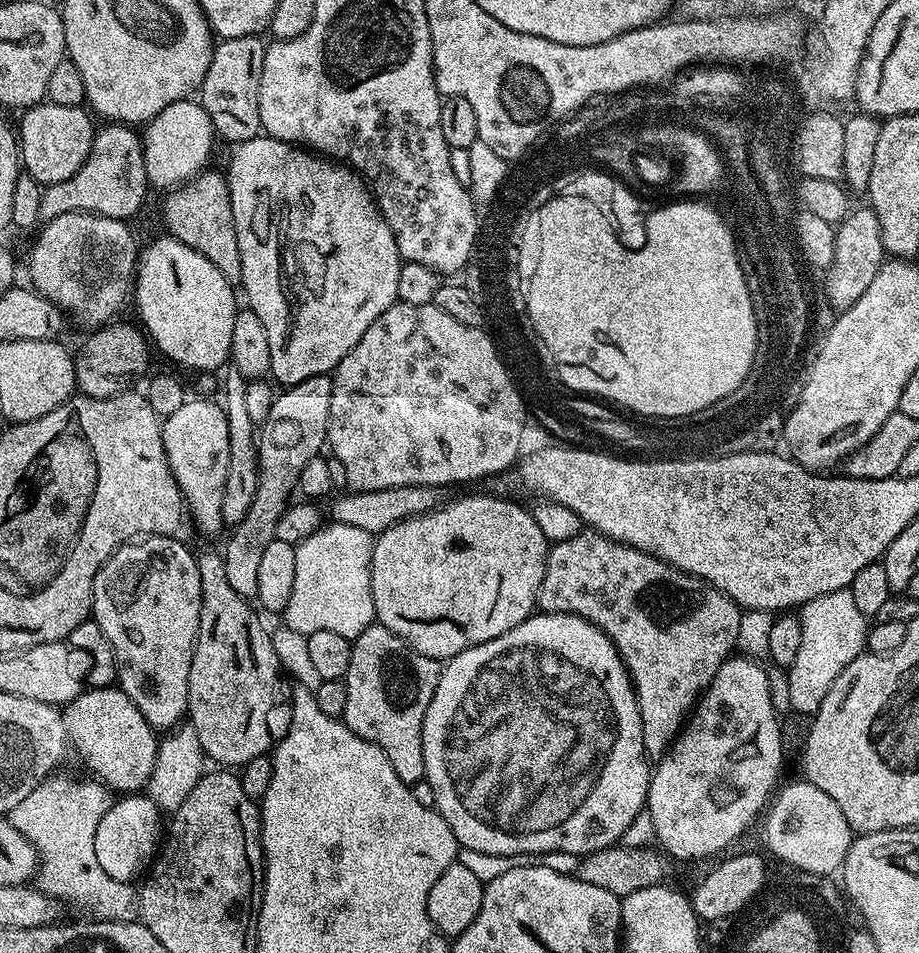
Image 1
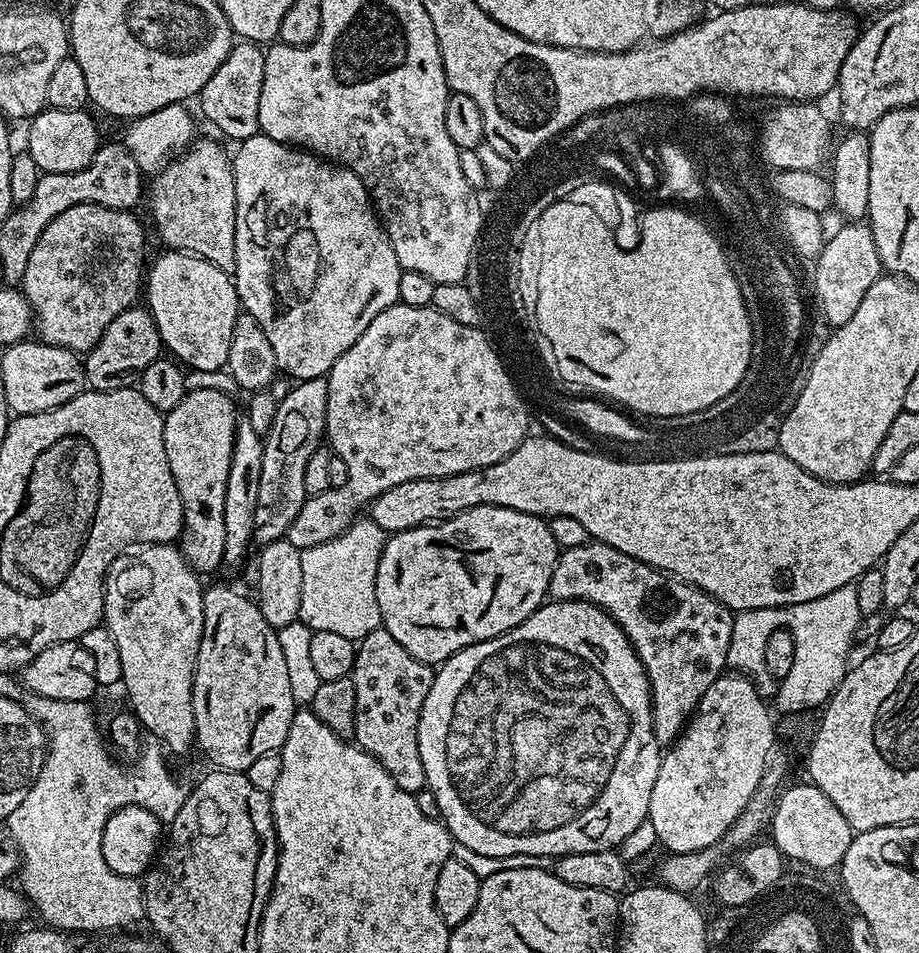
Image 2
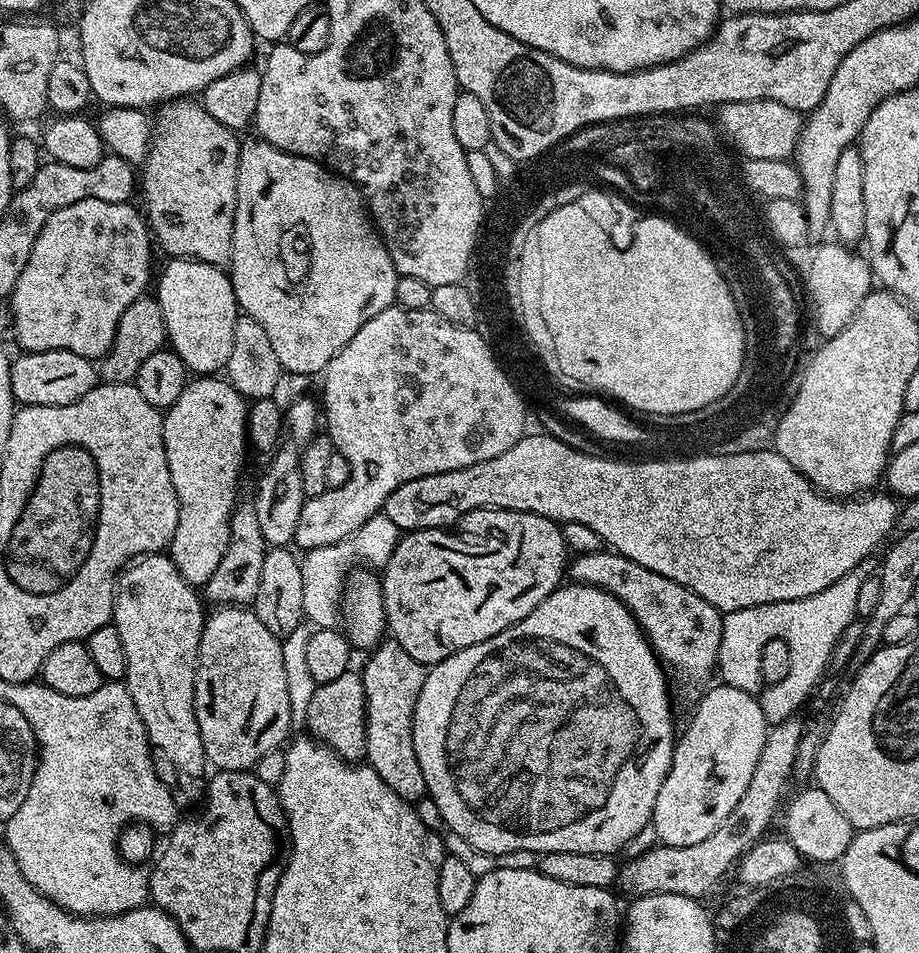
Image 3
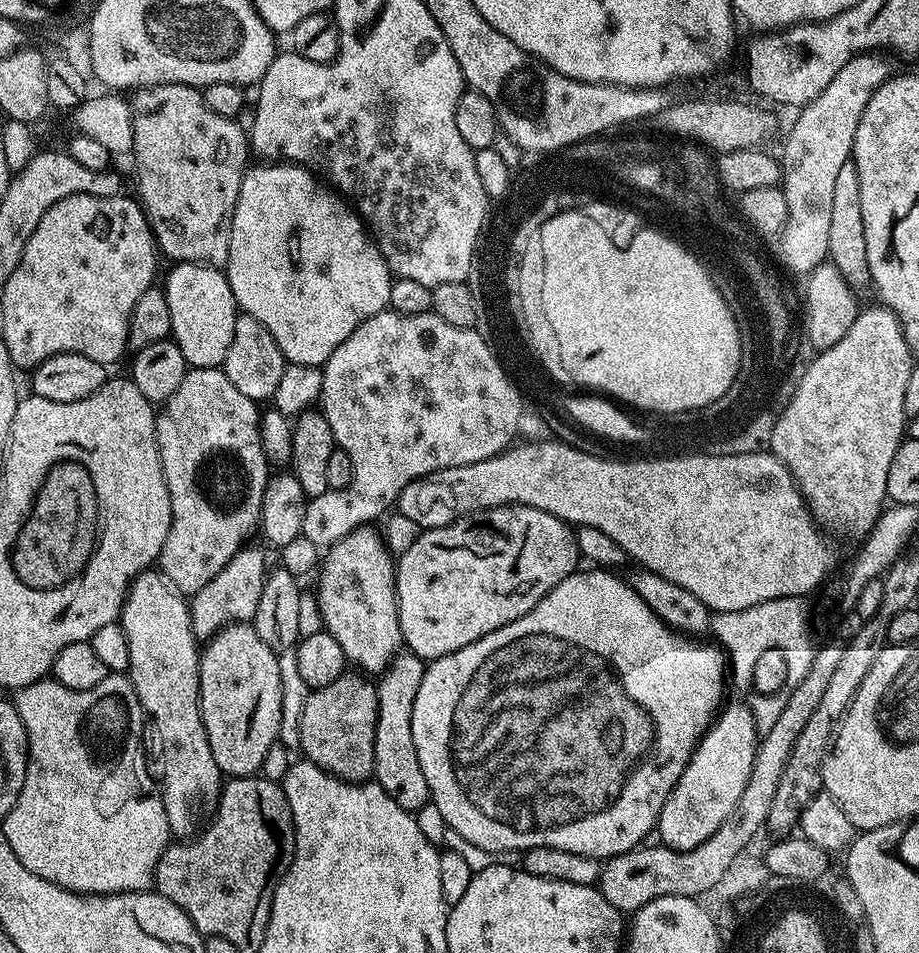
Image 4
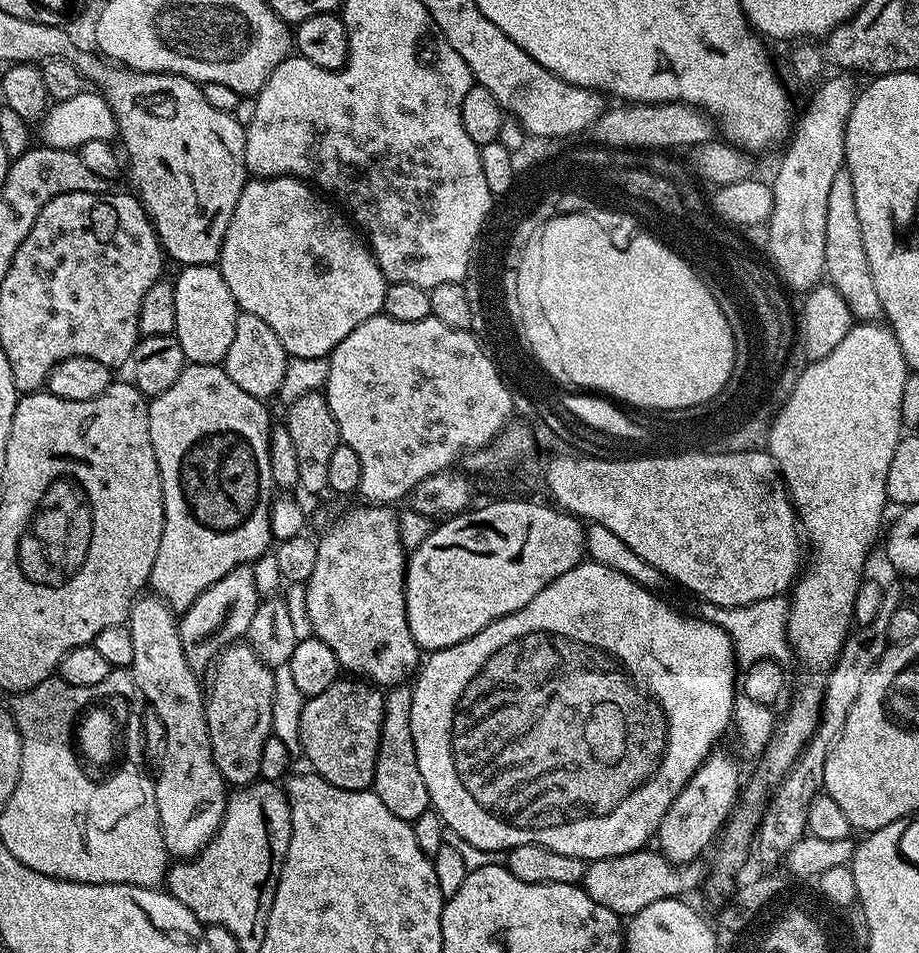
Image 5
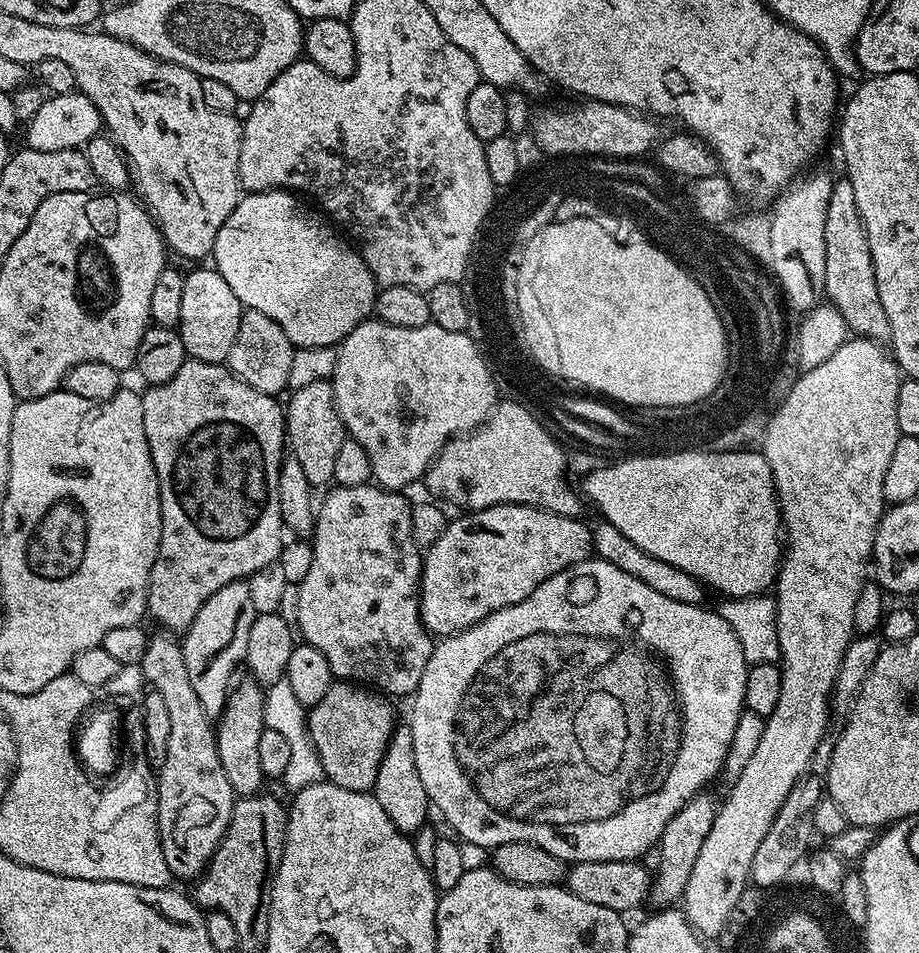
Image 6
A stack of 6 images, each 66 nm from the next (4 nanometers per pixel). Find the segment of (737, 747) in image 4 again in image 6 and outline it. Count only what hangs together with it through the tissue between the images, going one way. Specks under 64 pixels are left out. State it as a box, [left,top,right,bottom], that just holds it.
[648,794,717,909]

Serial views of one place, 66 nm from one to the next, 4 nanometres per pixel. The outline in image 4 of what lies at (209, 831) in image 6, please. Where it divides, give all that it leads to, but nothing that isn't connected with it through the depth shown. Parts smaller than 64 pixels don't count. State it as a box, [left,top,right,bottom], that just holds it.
[119,570,222,838]

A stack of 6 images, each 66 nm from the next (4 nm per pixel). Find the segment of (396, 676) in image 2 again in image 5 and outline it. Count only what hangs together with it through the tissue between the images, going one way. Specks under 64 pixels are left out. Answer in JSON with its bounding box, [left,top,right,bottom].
[371,686,430,822]

